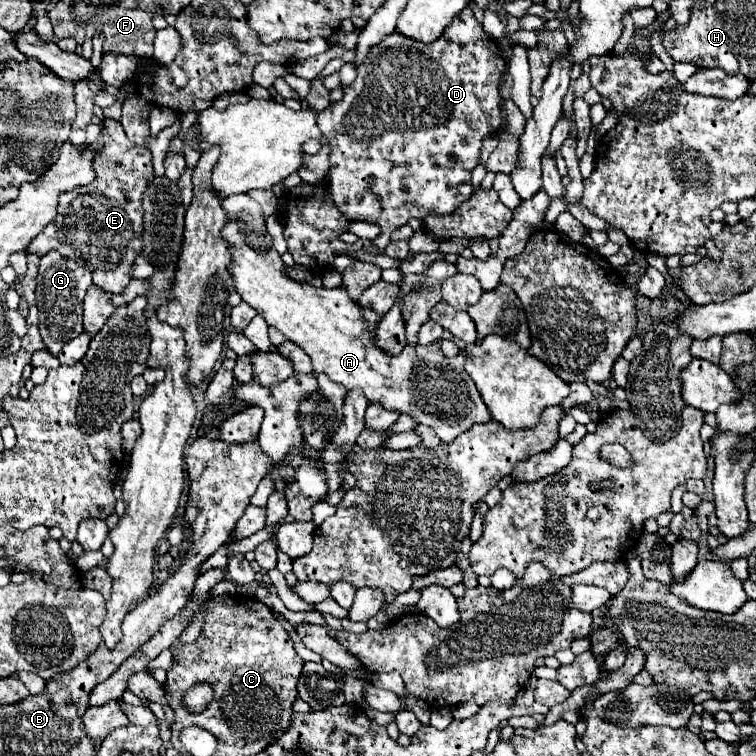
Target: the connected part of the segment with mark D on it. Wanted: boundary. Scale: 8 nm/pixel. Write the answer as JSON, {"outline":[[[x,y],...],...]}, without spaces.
{"outline":[[[467,6],[463,8],[463,12],[459,12],[459,16],[455,16],[455,20],[445,28],[443,36],[439,36],[439,40],[431,42],[431,44],[423,44],[419,40],[411,40],[399,32],[389,34],[383,42],[375,44],[375,48],[371,48],[371,52],[367,54],[367,60],[363,60],[363,64],[357,68],[357,78],[353,84],[343,86],[343,98],[335,104],[331,104],[329,108],[325,108],[323,112],[319,112],[319,128],[321,132],[327,136],[329,140],[329,158],[331,158],[331,180],[329,180],[329,188],[331,188],[331,196],[335,200],[335,206],[339,208],[339,212],[343,212],[343,216],[347,216],[349,220],[365,220],[369,224],[377,224],[381,228],[381,234],[371,240],[373,248],[377,250],[385,250],[387,244],[391,242],[389,236],[393,230],[397,230],[399,226],[407,224],[409,218],[419,218],[423,220],[429,214],[451,214],[459,204],[467,202],[471,198],[471,172],[473,168],[479,164],[479,154],[481,154],[481,140],[489,134],[495,134],[501,126],[501,118],[503,118],[503,100],[499,96],[499,82],[501,76],[505,74],[505,60],[499,54],[499,48],[495,44],[493,38],[489,38],[483,32],[483,26],[479,24],[479,20],[473,16],[473,10]]]}

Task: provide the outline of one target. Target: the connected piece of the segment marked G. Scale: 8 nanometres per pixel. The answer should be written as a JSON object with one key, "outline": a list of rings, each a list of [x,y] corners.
{"outline":[[[51,250],[41,256],[41,266],[37,274],[37,308],[39,308],[39,328],[41,338],[51,354],[59,354],[63,344],[75,338],[83,330],[83,298],[91,284],[91,272],[71,258]]]}

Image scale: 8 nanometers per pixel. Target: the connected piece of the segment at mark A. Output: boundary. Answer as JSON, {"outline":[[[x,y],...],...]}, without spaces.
{"outline":[[[231,194],[223,198],[223,208],[227,210],[231,222],[223,228],[223,238],[231,246],[233,264],[229,272],[235,278],[235,288],[243,302],[251,304],[257,312],[263,314],[269,326],[275,326],[279,332],[283,332],[289,340],[299,344],[313,360],[313,370],[327,374],[333,382],[349,388],[359,388],[367,396],[371,404],[383,404],[389,412],[399,412],[411,416],[415,422],[425,424],[433,428],[433,432],[441,438],[441,442],[451,442],[465,430],[469,430],[473,424],[485,424],[491,422],[491,414],[487,412],[487,406],[483,404],[483,398],[479,396],[479,390],[475,388],[475,382],[465,372],[465,360],[467,352],[461,350],[455,358],[445,358],[439,350],[439,346],[433,342],[433,346],[405,346],[403,352],[391,356],[389,352],[379,350],[375,344],[375,328],[367,328],[367,320],[363,320],[363,312],[359,312],[359,304],[355,304],[343,288],[313,288],[309,284],[293,282],[285,274],[285,264],[281,262],[281,256],[273,248],[271,236],[267,234],[265,220],[261,218],[261,206],[249,198],[247,194]]]}

